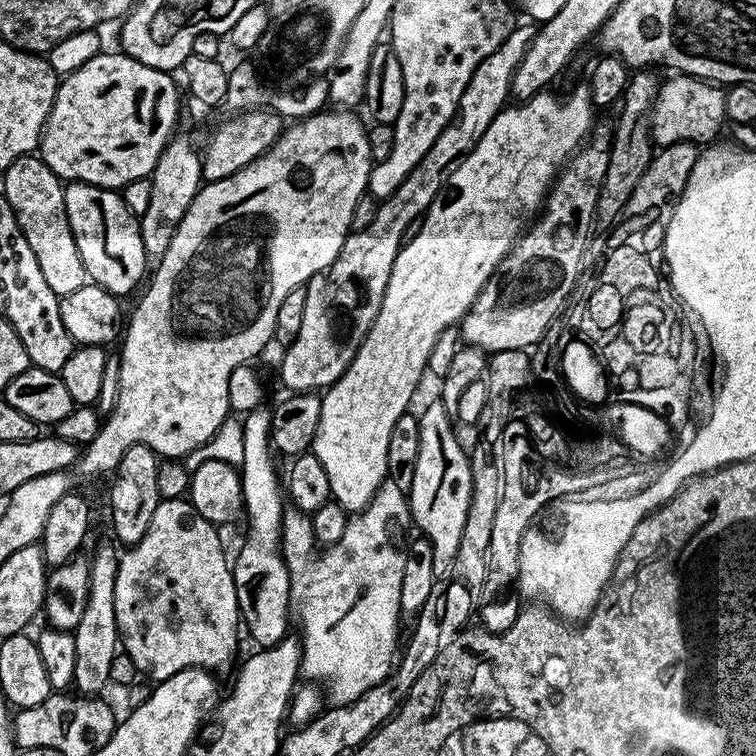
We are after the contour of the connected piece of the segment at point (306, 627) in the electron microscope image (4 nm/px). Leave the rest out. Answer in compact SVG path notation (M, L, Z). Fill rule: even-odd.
M385 478L383 482L380 484L379 490L374 494L374 498L371 500L371 502L361 510L361 512L355 513L349 519L348 525L346 526L346 534L342 534L342 538L338 538L338 542L334 542L333 544L327 545L323 550L320 550L320 553L316 556L316 551L318 551L317 545L314 543L312 539L312 518L309 513L306 512L299 512L299 510L295 507L289 507L287 511L285 511L284 514L284 527L282 529L282 551L284 553L284 561L286 562L286 566L288 567L288 573L290 574L290 598L292 599L292 612L294 613L295 619L296 616L298 619L300 619L300 632L298 631L298 639L300 642L300 670L303 676L303 679L308 682L321 682L320 680L324 680L324 688L323 691L326 693L328 691L328 696L330 699L333 700L336 704L341 704L341 706L347 706L349 704L353 704L355 700L357 700L362 694L366 694L366 690L370 690L374 686L378 686L383 682L388 675L391 673L393 667L394 667L394 657L397 655L398 652L398 644L396 648L396 627L399 626L400 620L402 621L402 613L400 610L400 599L402 598L402 566L404 565L404 553L401 551L401 549L398 547L395 548L394 545L392 545L392 536L390 533L388 533L388 527L391 526L391 524L408 524L410 520L410 509L408 506L408 497L402 490L398 490L398 482L394 482L393 480L389 480Z

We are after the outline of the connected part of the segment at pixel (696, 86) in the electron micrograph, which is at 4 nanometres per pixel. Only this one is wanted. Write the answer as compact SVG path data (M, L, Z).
M672 74L669 80L665 79L656 92L656 101L652 103L652 115L650 117L650 127L652 139L657 145L682 144L685 142L701 142L708 140L721 127L725 127L724 118L724 98L726 95L723 87L715 83L700 80L696 76L686 76L683 74Z

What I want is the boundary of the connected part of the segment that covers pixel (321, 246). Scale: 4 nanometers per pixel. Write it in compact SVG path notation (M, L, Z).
M325 110L322 112L317 112L314 116L306 116L303 120L297 120L289 123L287 127L285 127L284 131L281 132L277 140L273 142L272 146L263 152L257 160L250 162L242 170L238 170L234 174L230 174L230 178L214 180L205 183L203 187L201 187L200 193L194 198L194 202L190 202L190 210L186 210L186 214L182 218L182 222L178 222L178 230L174 230L174 238L170 238L170 246L166 250L166 254L155 265L156 273L154 273L154 268L150 279L147 281L146 287L143 289L143 292L145 291L144 297L137 302L136 309L134 309L133 312L130 312L130 319L127 321L126 327L123 329L122 340L123 343L128 343L128 348L124 348L120 353L118 353L118 359L120 362L120 393L116 399L116 407L113 408L111 412L107 413L106 419L103 421L103 423L101 423L96 437L94 437L94 439L87 444L83 451L79 453L78 459L74 465L74 472L77 472L82 479L88 480L91 478L91 476L98 475L99 472L108 472L107 474L115 473L118 462L122 462L122 454L126 454L126 450L135 444L145 444L147 448L154 449L157 457L160 458L183 458L182 456L185 456L185 458L191 457L192 452L196 448L202 447L203 444L206 443L206 441L210 439L210 437L212 437L221 426L223 426L225 420L229 419L230 409L228 407L228 383L230 382L230 374L234 374L234 370L238 370L238 366L255 361L255 356L258 355L268 343L273 343L276 335L278 306L282 306L282 301L286 298L286 294L290 294L290 290L294 290L295 288L305 287L313 276L318 275L319 272L330 267L338 258L338 254L344 245L344 239L350 235L354 206L360 200L361 196L365 195L368 186L368 175L371 174L374 163L372 155L370 154L370 142L368 141L368 133L365 125L360 125L359 118L352 115L356 114L353 114L348 110Z

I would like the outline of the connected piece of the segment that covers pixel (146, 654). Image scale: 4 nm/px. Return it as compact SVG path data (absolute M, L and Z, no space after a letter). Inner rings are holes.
M187 498L177 500L161 500L158 510L154 510L154 518L150 518L150 530L142 534L142 538L136 544L127 549L128 553L120 556L118 566L118 580L114 582L114 610L120 627L120 639L123 651L127 652L130 658L134 658L134 666L137 673L153 676L153 681L159 682L178 674L178 670L187 668L207 668L217 670L224 668L236 656L236 631L239 633L242 628L240 619L240 607L238 598L234 594L234 578L230 567L229 557L224 557L224 544L220 541L217 525L206 522L198 510L194 510L192 501Z

